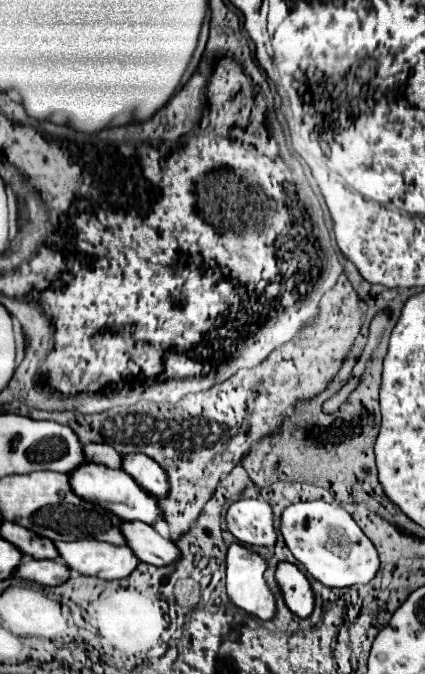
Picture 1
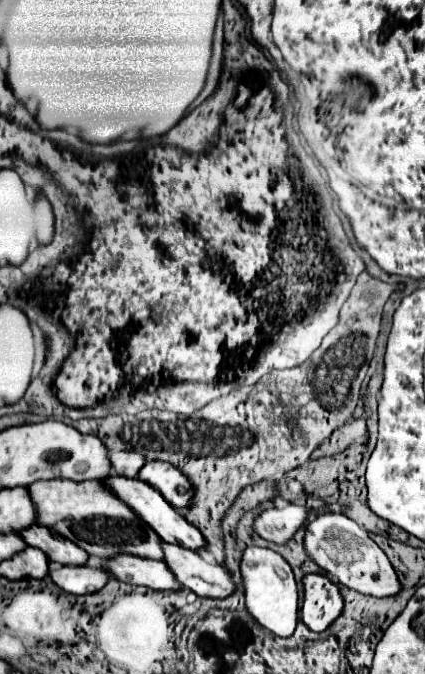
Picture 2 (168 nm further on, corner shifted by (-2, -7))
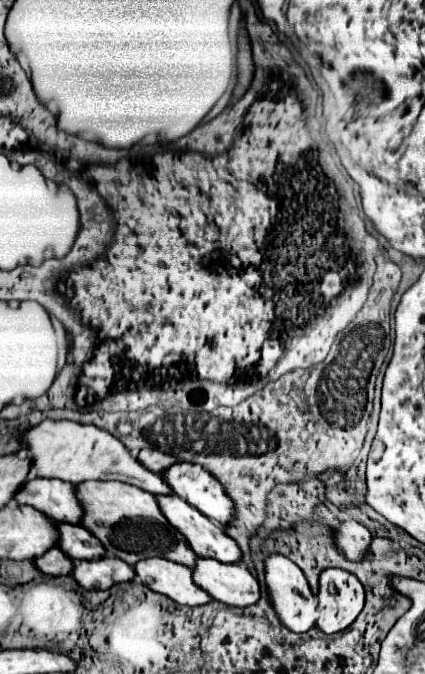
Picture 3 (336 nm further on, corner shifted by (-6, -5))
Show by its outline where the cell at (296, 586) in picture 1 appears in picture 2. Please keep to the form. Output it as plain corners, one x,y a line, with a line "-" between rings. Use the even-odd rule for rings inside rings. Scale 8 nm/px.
321,573
305,575
305,601
303,601
303,623
311,631
325,631
343,613
343,595
339,587

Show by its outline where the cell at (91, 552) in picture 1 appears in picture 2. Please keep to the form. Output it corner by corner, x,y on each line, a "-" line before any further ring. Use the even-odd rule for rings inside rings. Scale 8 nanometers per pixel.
117,555
107,561
107,571
119,581
143,585
155,591
183,589
183,585
175,579
175,575
171,575
171,569
163,561
151,561
133,555

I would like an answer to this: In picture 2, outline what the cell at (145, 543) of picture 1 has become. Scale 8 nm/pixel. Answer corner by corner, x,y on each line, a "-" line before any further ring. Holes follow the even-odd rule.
163,543
163,551
165,563
175,573
179,583
199,597
225,599
235,593
235,581
223,565
211,565
199,553
171,543

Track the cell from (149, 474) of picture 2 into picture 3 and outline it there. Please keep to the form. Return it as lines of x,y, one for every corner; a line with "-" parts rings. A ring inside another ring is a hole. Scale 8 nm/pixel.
173,463
161,473
167,485
177,497
199,509
205,517
225,525
233,517
231,499
223,493
219,481
213,481
211,473
195,463

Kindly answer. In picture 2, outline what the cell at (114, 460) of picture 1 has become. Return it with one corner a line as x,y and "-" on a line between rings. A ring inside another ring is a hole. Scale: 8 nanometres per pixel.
111,451
109,459
111,459
115,471
119,475
129,477
129,479
135,479
137,473
139,473
139,469
147,463
147,459
143,455
139,455
137,451
119,451
119,453

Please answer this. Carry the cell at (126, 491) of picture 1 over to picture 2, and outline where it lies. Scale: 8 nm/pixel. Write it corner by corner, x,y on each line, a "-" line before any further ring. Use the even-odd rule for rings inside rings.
111,477
111,479
105,481
105,485
109,489
113,489
115,495
121,501
125,501
149,527
153,527
155,531
159,531
159,537
163,541
179,545
179,547
187,547
191,551
199,551
199,549
207,547
207,541
201,535
201,531
195,525
191,525
175,507
171,507
155,487
151,487
151,485
147,485
147,483
139,481
139,479
127,479
127,477

